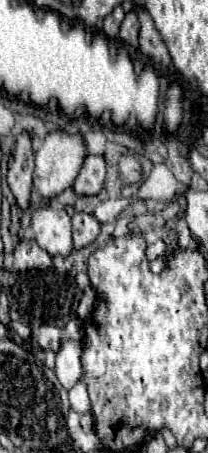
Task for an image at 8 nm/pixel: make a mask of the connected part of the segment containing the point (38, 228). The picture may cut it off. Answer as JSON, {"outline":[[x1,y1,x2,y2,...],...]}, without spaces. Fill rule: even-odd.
{"outline":[[45,207,33,213,31,227,35,231,35,241,51,257,67,257,73,251,71,243,71,217,65,209]]}

